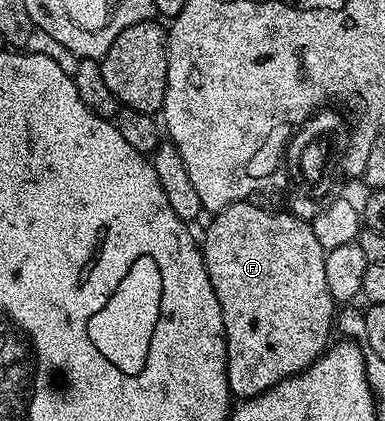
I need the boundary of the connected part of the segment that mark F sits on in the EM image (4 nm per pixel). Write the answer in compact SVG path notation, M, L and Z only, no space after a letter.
M243 202L230 204L223 212L217 213L215 222L201 237L200 247L202 249L202 261L212 282L212 290L216 290L216 298L220 302L220 310L224 314L224 330L226 331L226 365L228 366L228 386L231 397L249 398L264 394L272 386L276 386L281 380L303 372L312 361L318 359L326 351L331 343L330 327L333 329L336 324L336 301L332 294L328 294L328 281L324 279L324 262L327 251L322 248L320 241L313 233L313 226L310 222L291 215L289 211L269 212L260 210L260 206Z

